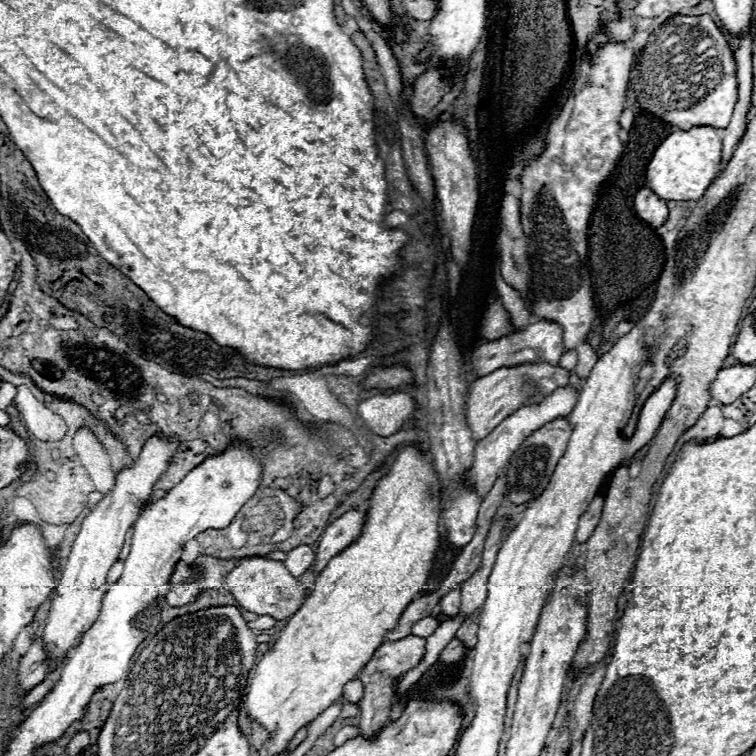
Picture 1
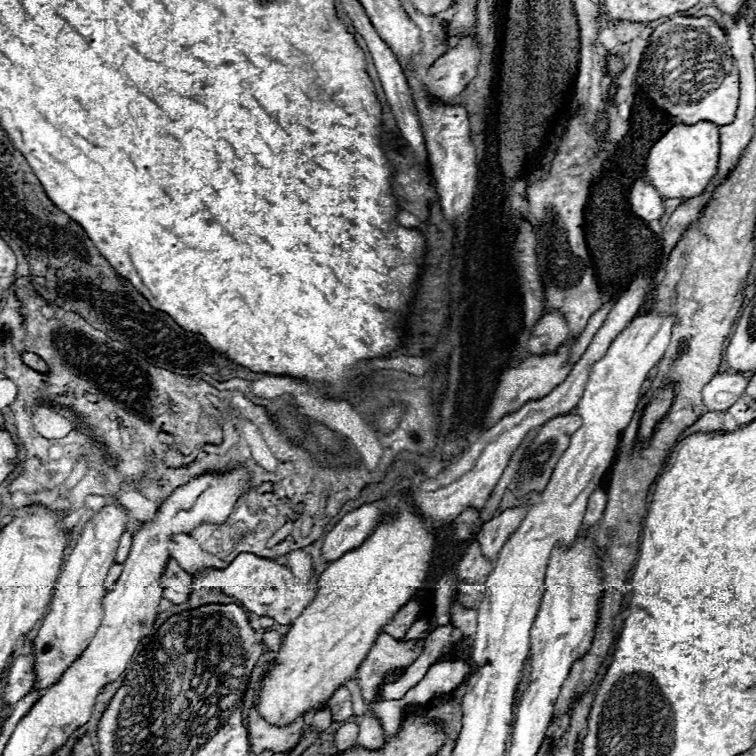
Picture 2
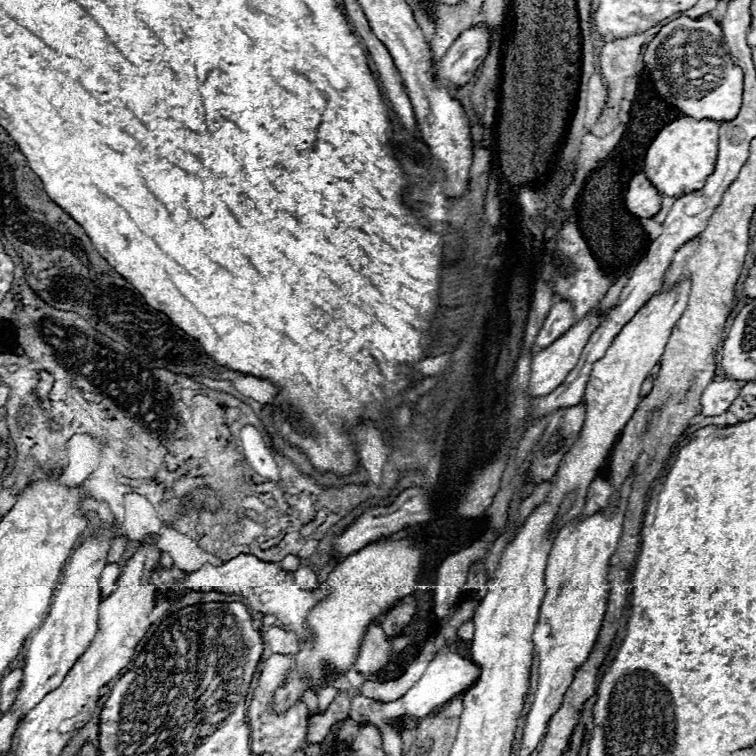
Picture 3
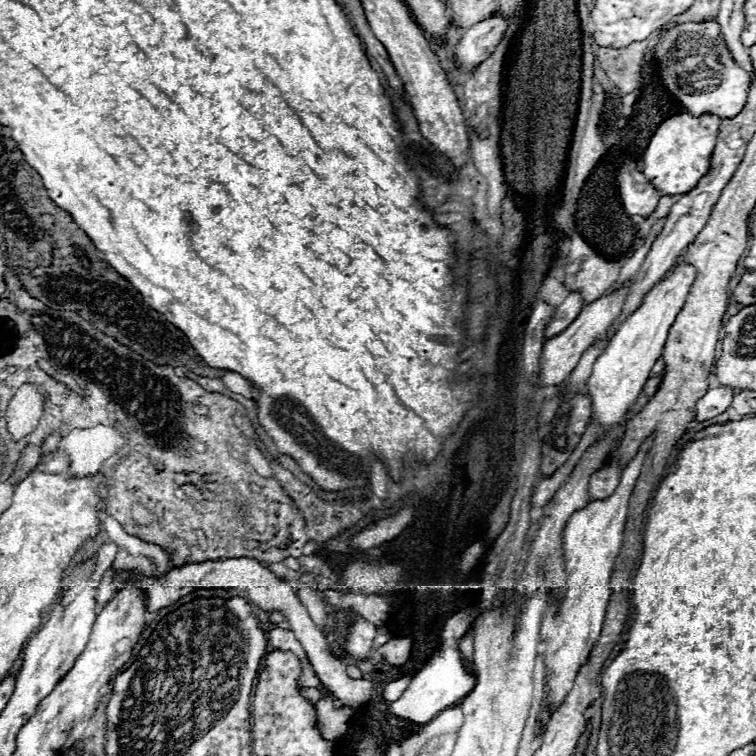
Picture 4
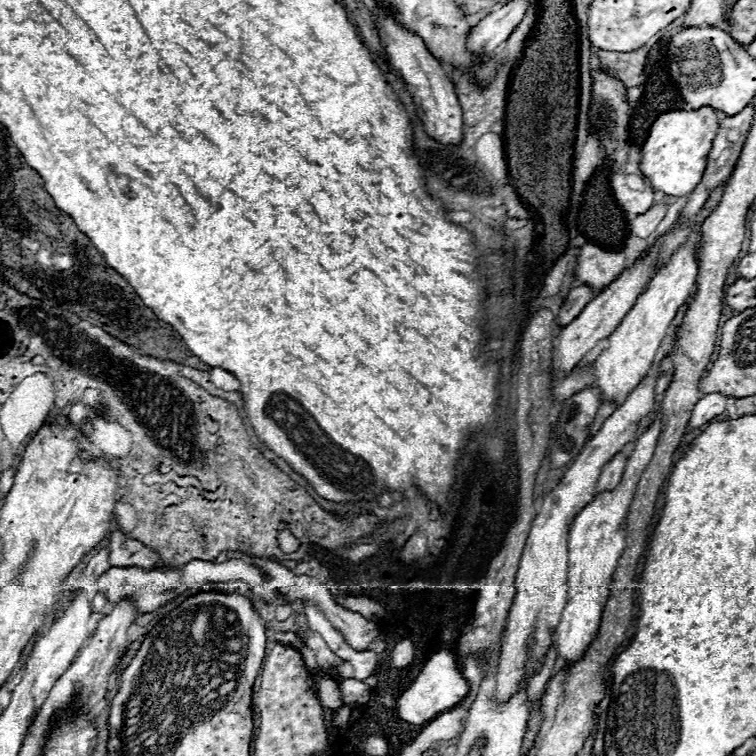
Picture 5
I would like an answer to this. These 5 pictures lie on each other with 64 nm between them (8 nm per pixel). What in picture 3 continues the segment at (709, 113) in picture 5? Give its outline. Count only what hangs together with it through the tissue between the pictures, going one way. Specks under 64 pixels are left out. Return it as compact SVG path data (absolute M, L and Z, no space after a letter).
M678 118L664 126L650 144L644 158L644 174L662 196L684 196L690 190L700 190L706 178L714 172L718 156L718 122Z

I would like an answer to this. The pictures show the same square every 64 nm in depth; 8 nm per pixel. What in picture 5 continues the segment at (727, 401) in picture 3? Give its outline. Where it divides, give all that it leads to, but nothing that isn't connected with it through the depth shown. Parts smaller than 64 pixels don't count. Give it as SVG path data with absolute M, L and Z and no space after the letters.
M718 392L706 394L704 398L700 398L700 400L696 402L694 410L692 410L690 426L692 426L692 428L698 428L698 426L710 422L714 416L722 414L722 412L726 410L726 400L728 400L728 396L718 394Z

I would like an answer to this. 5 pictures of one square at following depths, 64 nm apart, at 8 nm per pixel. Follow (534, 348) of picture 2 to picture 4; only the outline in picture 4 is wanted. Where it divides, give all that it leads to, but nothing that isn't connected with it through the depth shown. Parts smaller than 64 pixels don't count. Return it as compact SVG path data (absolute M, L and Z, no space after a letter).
M568 294L568 298L554 308L550 326L546 326L546 340L554 338L562 330L566 330L566 326L570 326L570 322L574 322L574 318L580 314L580 310L582 310L580 294Z

